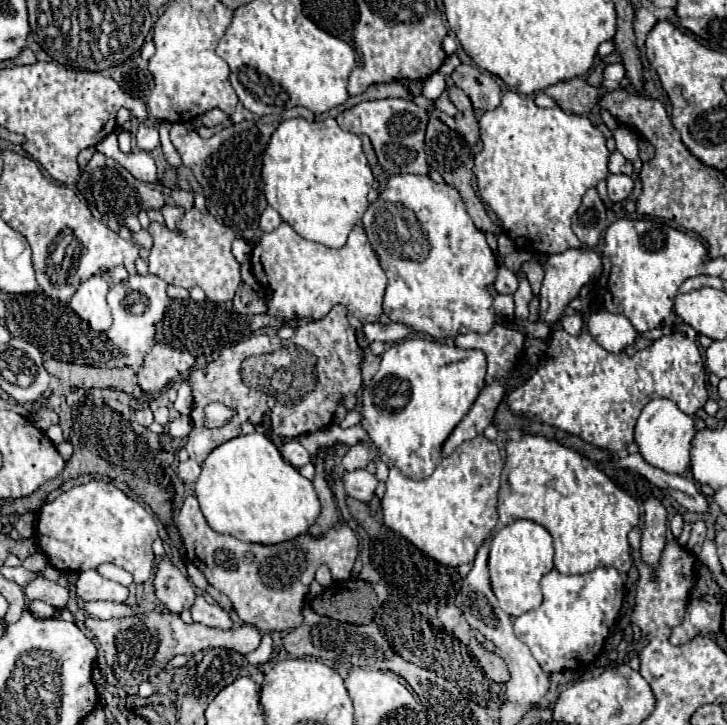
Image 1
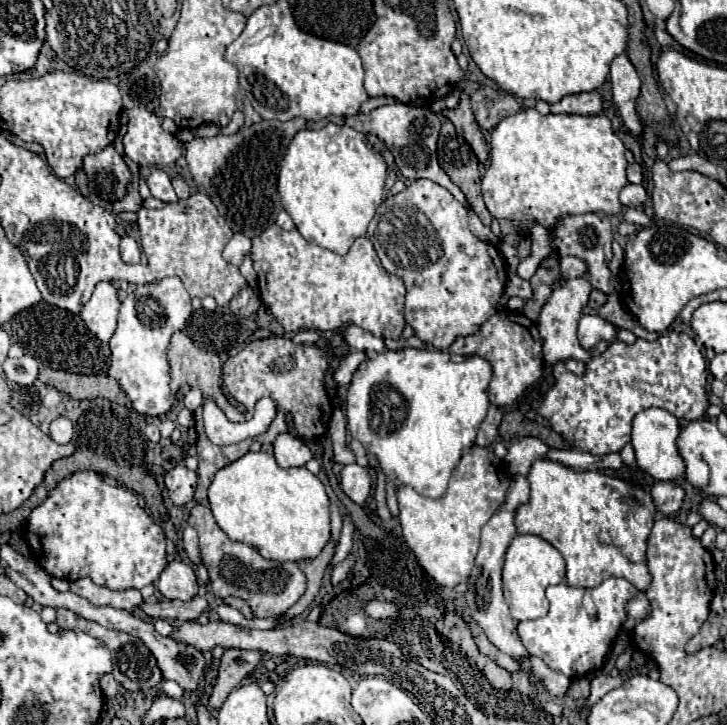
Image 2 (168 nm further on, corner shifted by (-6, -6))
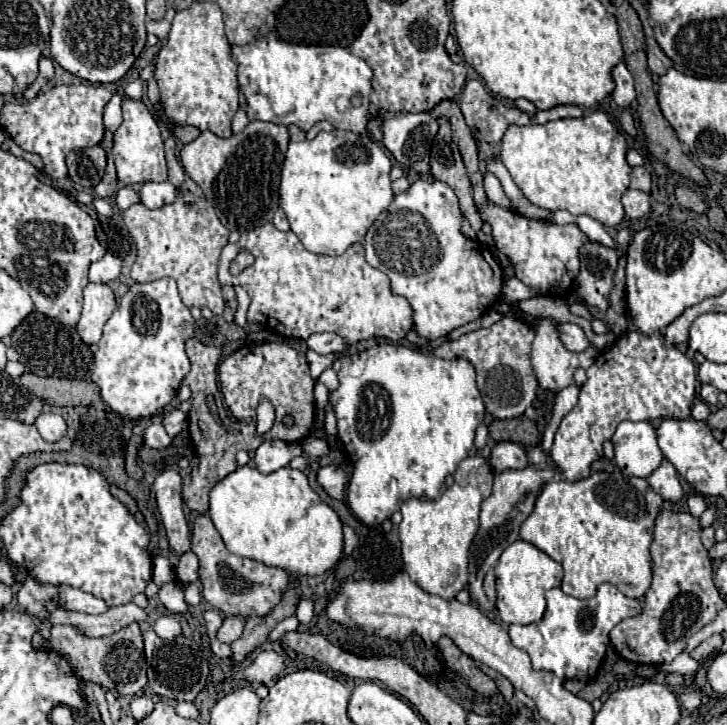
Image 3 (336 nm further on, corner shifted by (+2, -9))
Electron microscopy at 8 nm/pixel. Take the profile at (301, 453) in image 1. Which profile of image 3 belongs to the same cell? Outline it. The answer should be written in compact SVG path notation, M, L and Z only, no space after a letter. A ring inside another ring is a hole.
M263 441L259 449L253 453L253 463L261 473L273 473L285 467L293 457L301 455L299 443L285 443L285 441Z

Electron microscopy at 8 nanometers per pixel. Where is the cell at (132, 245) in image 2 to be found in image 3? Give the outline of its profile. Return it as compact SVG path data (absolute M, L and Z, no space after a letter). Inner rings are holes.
M107 253L97 263L91 263L91 267L89 267L89 281L91 283L109 283L109 281L119 277L121 265L123 265L121 257L113 255L113 253Z

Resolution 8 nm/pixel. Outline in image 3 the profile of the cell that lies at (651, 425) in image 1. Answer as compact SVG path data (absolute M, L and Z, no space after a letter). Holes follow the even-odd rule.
M621 421L613 435L615 465L629 477L649 477L663 461L655 427L647 421Z

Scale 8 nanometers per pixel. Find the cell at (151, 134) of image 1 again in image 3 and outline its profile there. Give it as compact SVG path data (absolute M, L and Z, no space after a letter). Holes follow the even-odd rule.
M123 99L123 123L113 133L113 161L117 169L117 179L125 185L133 183L147 183L147 181L165 181L167 179L167 165L163 155L163 139L157 121L153 119L151 111L145 107L143 101Z

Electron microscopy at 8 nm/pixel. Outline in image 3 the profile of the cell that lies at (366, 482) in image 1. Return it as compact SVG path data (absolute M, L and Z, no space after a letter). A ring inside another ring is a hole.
M337 465L321 467L317 471L317 483L327 491L329 497L333 497L333 499L343 499L345 497L347 475L341 467L337 467Z

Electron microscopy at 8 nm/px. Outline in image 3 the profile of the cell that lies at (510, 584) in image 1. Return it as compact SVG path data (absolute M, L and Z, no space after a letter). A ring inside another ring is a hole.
M519 539L503 551L503 555L495 567L495 577L497 577L499 619L507 625L511 625L511 623L529 625L529 623L535 623L543 617L545 591L561 585L563 567L557 561L553 561L547 553L537 549L535 545Z

